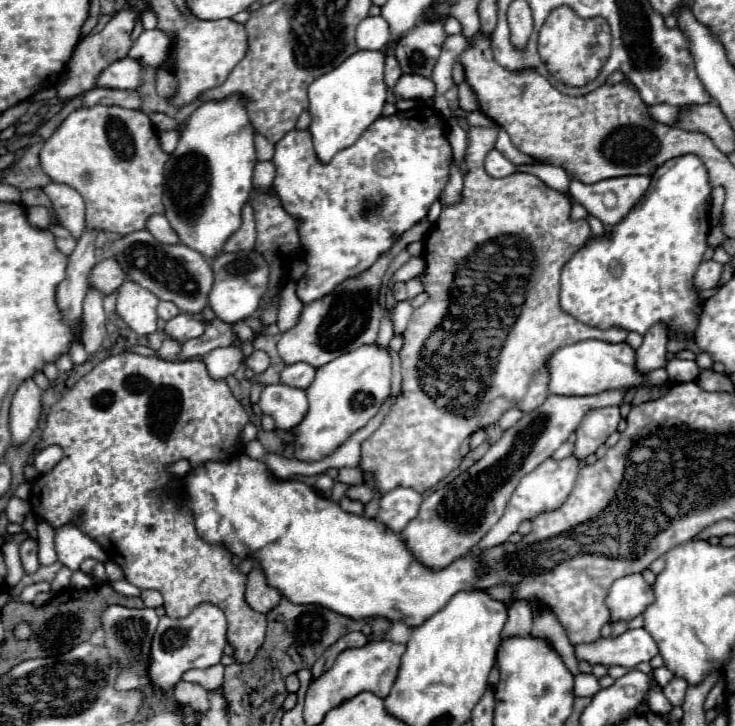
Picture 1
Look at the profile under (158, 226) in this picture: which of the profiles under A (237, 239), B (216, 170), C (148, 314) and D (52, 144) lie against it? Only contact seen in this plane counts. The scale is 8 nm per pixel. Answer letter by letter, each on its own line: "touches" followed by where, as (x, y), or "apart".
A: apart
B: touches (173, 227)
C: apart
D: touches (150, 217)

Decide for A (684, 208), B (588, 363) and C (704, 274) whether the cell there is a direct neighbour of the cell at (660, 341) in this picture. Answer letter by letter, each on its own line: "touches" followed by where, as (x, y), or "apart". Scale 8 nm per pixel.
A: touches (662, 322)
B: touches (640, 369)
C: apart

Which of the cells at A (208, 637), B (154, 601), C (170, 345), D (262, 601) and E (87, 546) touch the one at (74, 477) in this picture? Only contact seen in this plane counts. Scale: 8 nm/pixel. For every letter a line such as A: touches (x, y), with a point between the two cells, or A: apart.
A: touches (209, 603)
B: touches (157, 591)
C: touches (166, 359)
D: touches (247, 602)
E: touches (94, 540)

